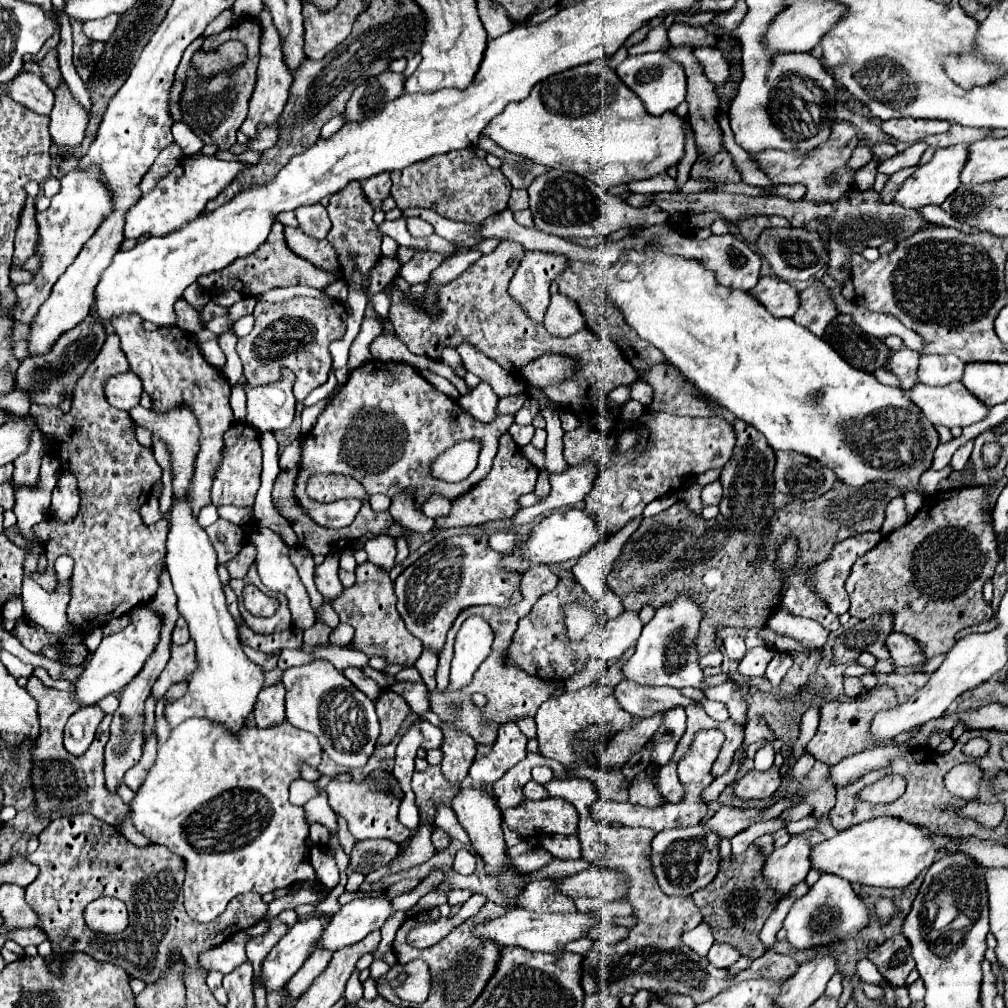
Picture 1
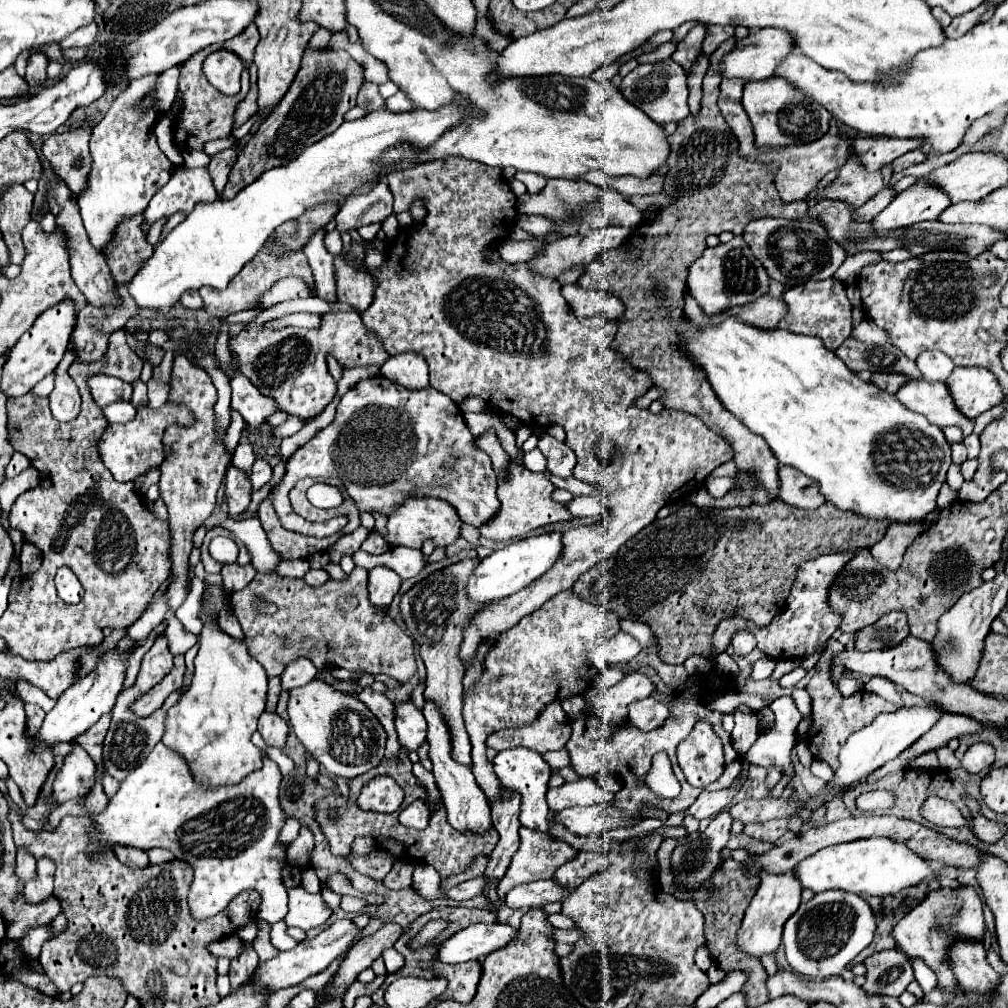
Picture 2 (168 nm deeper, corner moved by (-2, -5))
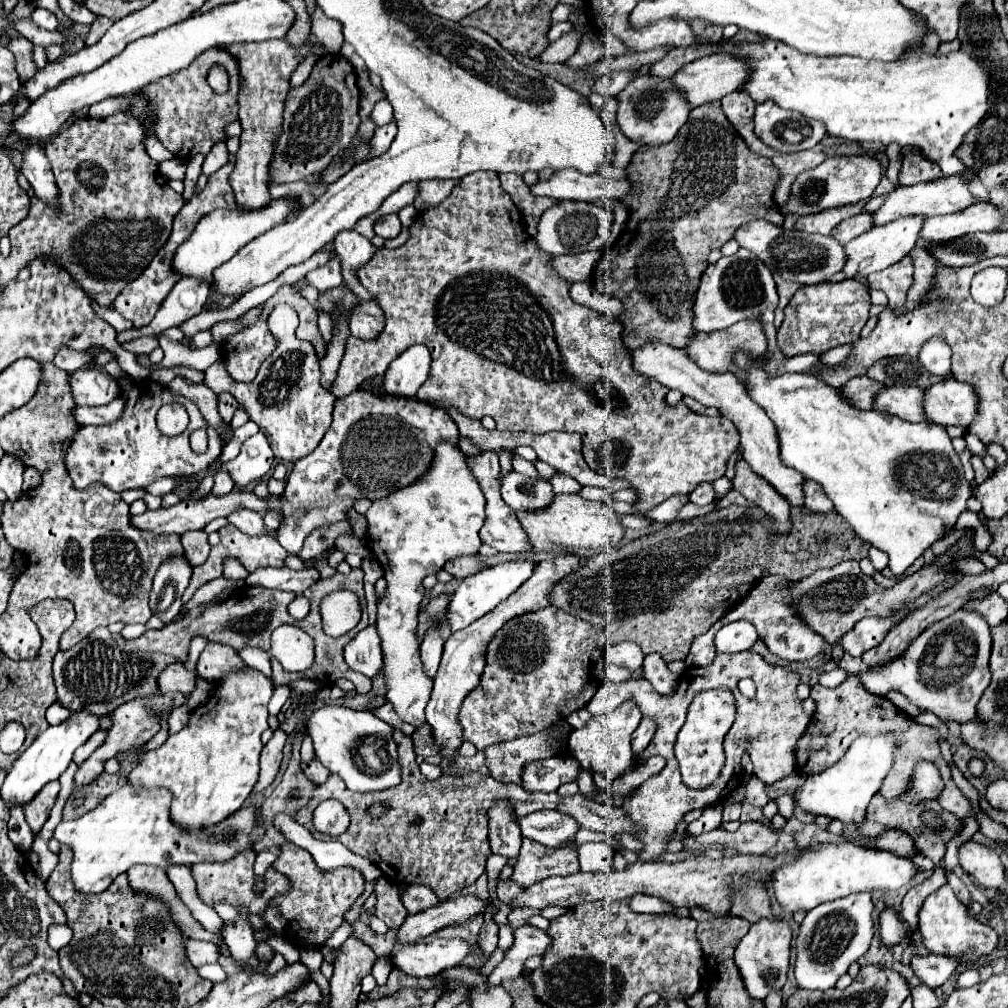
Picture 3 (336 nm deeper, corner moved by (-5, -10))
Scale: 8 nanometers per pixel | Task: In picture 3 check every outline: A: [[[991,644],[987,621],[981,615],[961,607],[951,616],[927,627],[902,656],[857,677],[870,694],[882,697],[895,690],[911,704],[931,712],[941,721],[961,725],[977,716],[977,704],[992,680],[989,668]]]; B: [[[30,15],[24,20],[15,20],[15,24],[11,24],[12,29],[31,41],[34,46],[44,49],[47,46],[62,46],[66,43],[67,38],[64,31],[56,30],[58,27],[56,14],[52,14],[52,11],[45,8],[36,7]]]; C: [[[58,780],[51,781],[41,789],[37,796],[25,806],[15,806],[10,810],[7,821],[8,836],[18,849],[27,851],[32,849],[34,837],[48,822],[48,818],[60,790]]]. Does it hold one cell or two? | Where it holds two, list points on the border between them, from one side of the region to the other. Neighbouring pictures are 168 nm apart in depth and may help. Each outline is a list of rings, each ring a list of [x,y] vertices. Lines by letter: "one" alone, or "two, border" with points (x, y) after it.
A: one
B: two, border (30, 17), (31, 20), (45, 29), (55, 29)
C: two, border (22, 807), (21, 811), (25, 823), (35, 835)

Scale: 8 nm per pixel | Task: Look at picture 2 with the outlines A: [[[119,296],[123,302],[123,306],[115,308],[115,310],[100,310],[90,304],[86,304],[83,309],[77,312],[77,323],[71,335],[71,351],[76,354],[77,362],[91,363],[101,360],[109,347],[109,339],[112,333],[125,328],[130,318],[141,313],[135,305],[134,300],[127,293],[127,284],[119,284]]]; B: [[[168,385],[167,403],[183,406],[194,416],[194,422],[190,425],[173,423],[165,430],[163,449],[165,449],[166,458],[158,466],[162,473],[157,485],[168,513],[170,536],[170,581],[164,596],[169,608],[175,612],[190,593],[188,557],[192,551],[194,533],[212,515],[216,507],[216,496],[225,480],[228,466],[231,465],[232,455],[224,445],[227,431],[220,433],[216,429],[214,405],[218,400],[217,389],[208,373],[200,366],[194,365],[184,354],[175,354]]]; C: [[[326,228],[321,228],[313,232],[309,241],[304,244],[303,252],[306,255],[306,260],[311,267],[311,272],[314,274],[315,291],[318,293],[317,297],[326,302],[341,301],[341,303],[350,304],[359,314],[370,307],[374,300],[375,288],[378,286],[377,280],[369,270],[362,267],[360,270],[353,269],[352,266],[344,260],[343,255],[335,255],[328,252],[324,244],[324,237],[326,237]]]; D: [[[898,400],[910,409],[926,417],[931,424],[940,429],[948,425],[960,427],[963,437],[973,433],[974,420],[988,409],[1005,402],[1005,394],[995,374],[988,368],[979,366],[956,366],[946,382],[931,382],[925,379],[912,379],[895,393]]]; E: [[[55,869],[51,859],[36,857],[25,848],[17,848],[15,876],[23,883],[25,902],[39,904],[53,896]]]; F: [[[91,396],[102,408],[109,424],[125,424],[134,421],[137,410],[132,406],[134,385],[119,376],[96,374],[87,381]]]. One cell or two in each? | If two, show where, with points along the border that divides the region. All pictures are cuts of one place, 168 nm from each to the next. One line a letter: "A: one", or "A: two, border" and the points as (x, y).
A: one
B: one
C: two, border (333, 257), (332, 263), (336, 280), (337, 299)
D: two, border (945, 382), (944, 384), (955, 406), (964, 415), (973, 420)
E: two, border (38, 857), (36, 860), (36, 877), (23, 884)
F: two, border (130, 402), (114, 401), (102, 408)

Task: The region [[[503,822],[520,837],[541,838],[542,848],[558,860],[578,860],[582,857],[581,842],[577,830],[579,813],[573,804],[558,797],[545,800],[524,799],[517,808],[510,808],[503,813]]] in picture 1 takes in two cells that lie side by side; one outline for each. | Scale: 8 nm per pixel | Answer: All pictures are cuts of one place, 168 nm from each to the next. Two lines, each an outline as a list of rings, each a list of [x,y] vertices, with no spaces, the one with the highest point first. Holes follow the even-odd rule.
[[[548,797],[542,801],[524,799],[519,807],[504,811],[503,822],[520,837],[543,838],[554,835],[566,837],[577,835],[579,813],[573,804],[558,797]]]
[[[578,835],[548,836],[541,838],[542,848],[558,860],[578,860],[582,857],[581,842]]]

